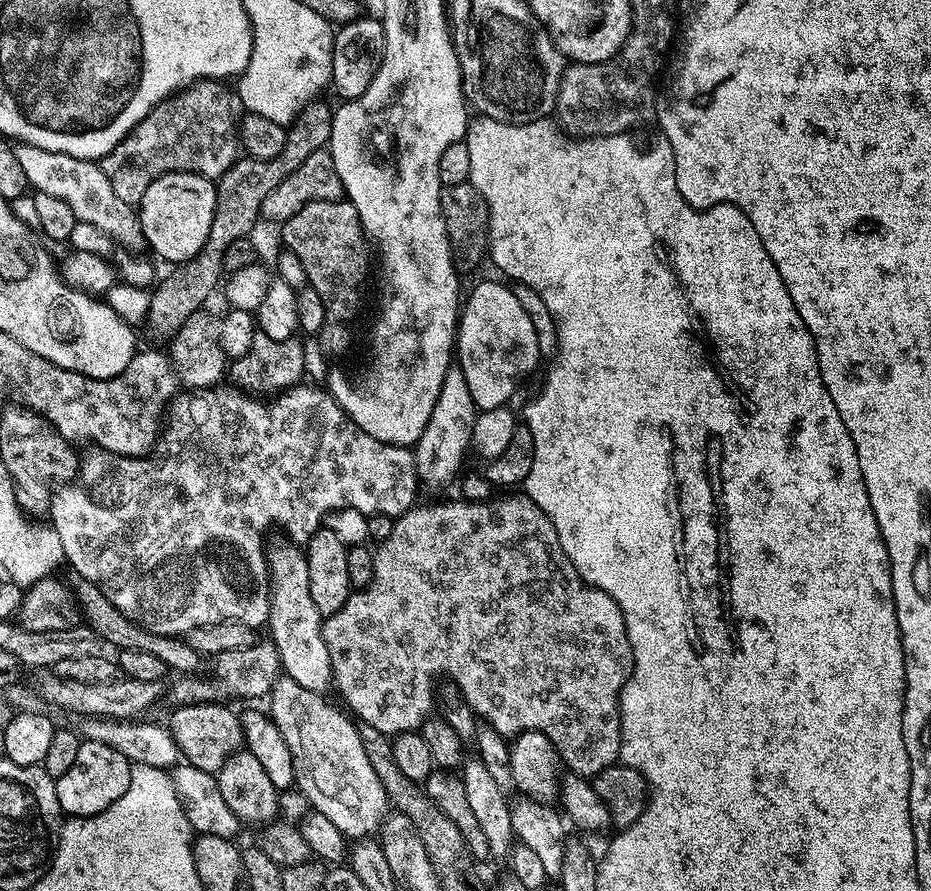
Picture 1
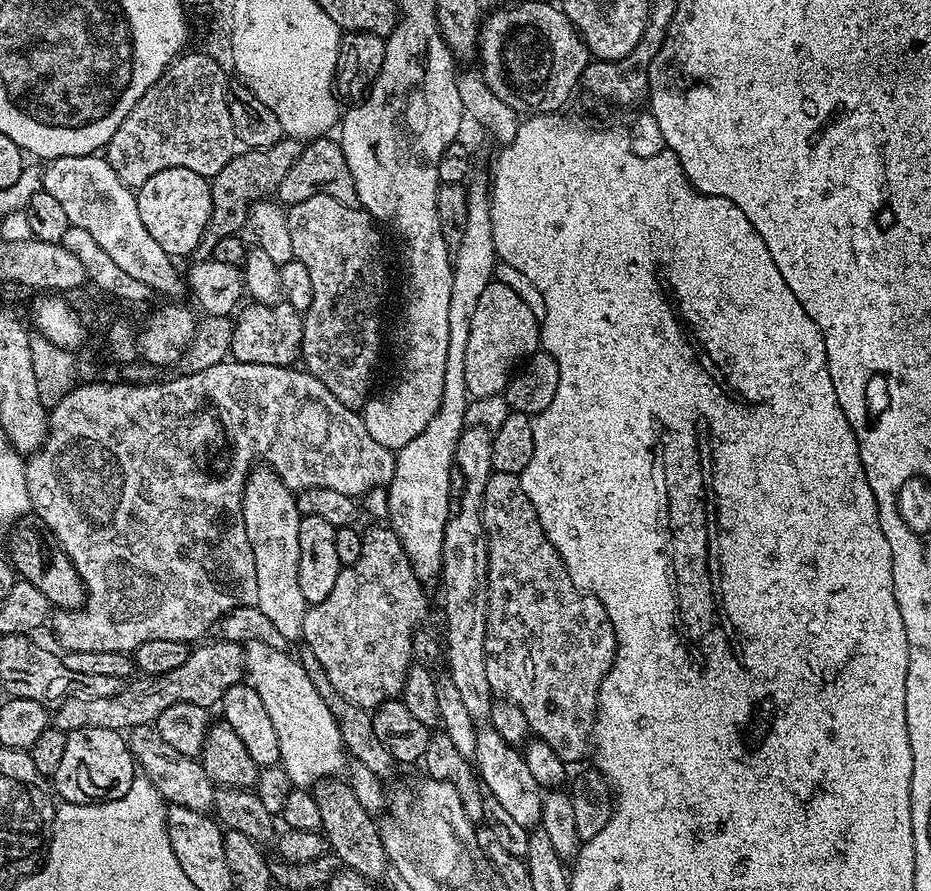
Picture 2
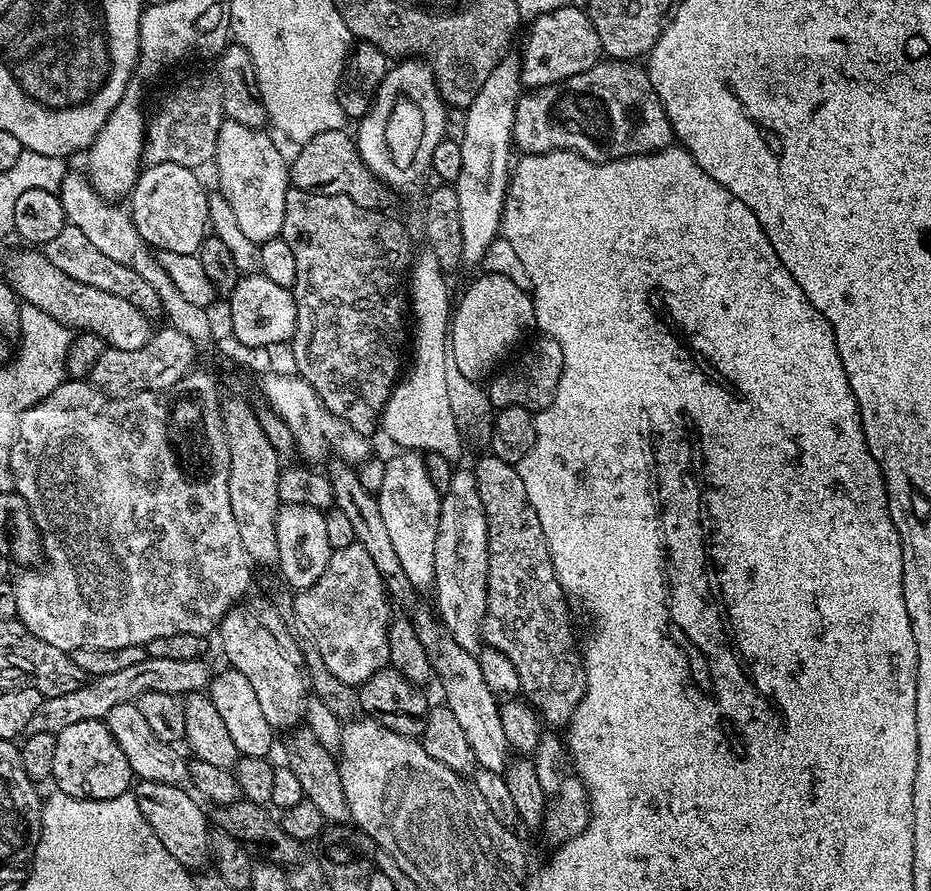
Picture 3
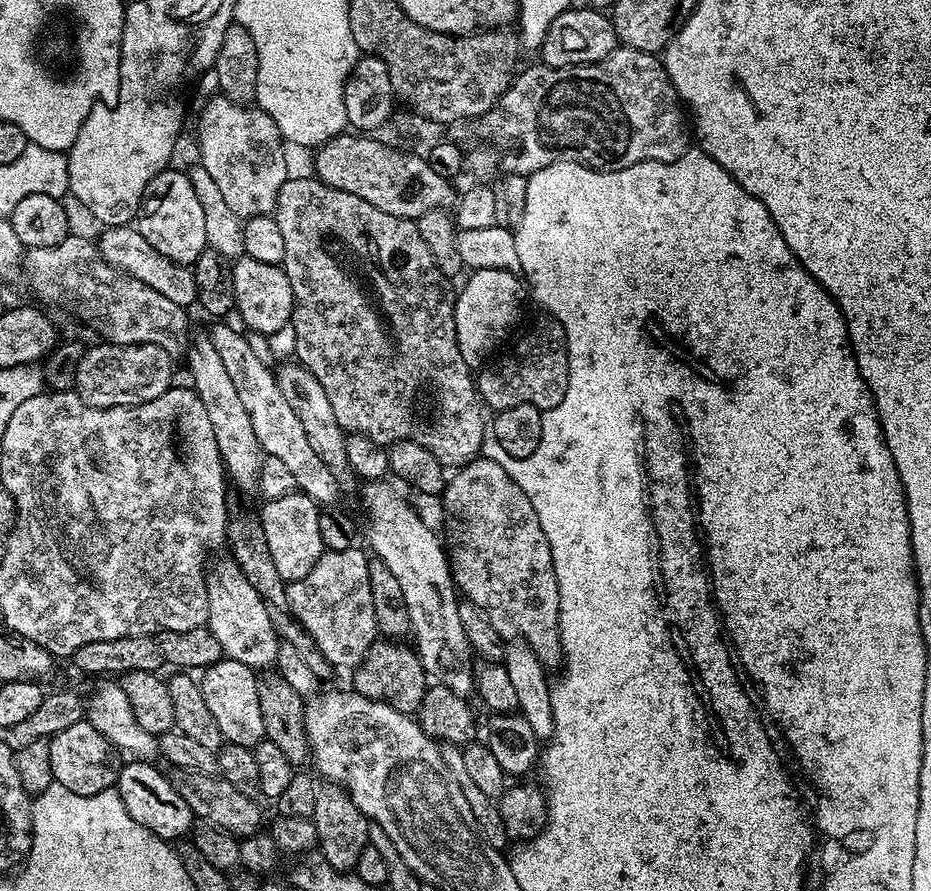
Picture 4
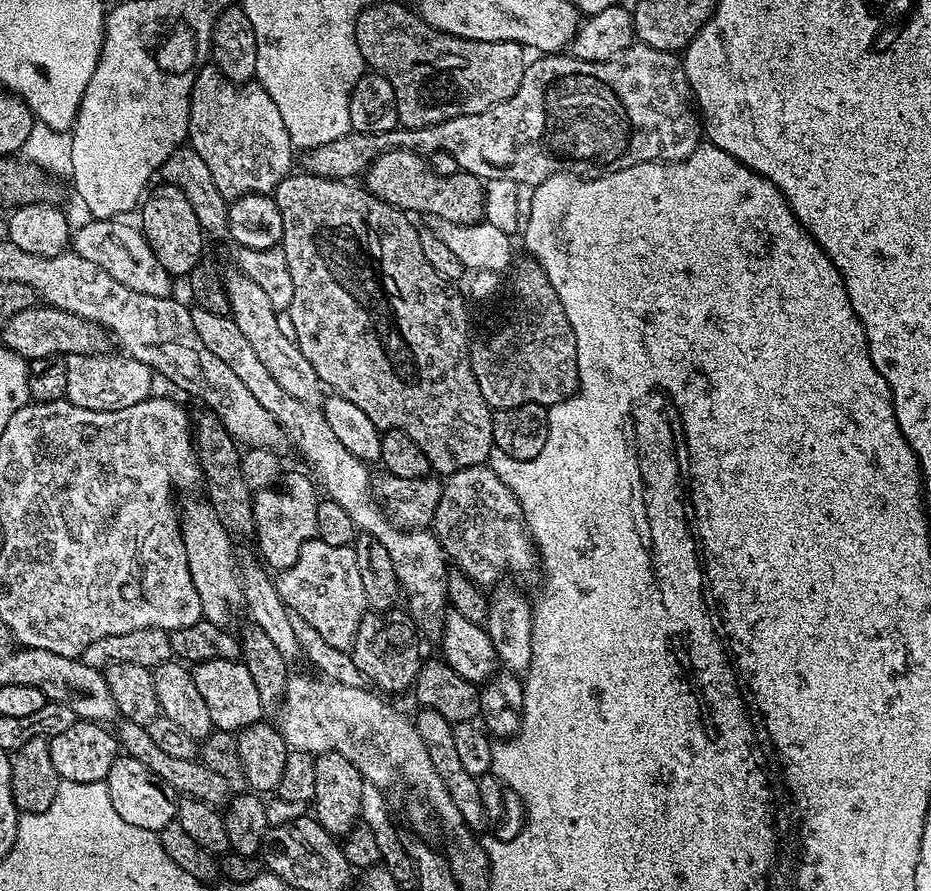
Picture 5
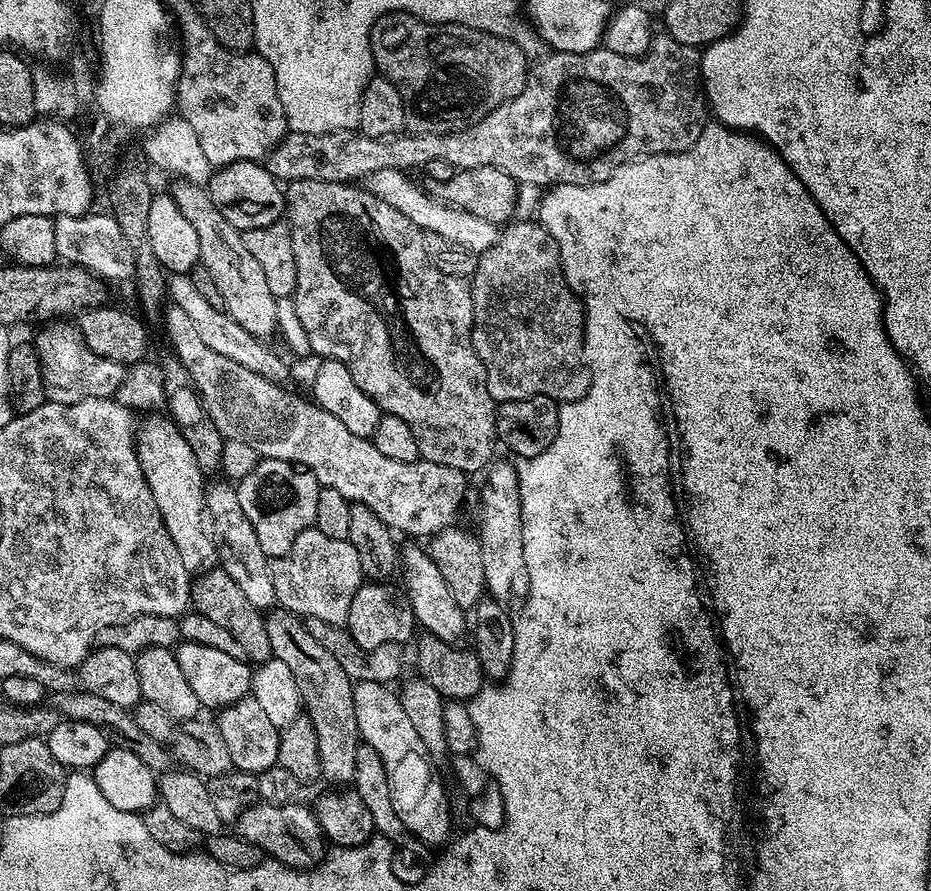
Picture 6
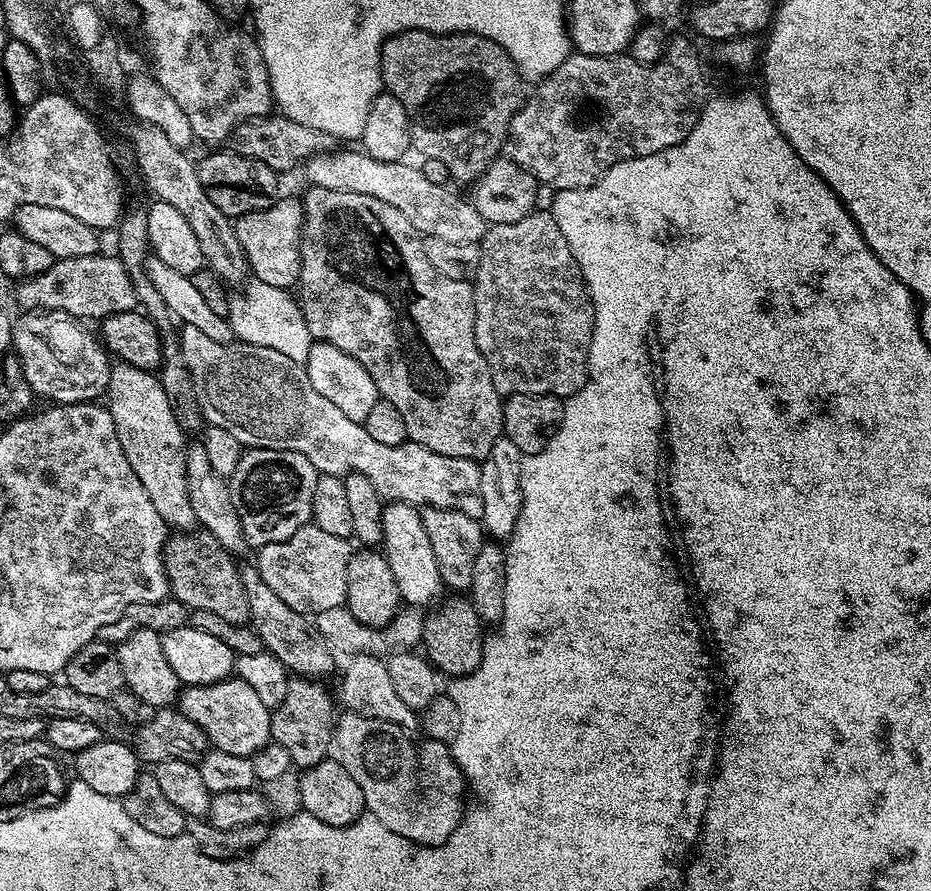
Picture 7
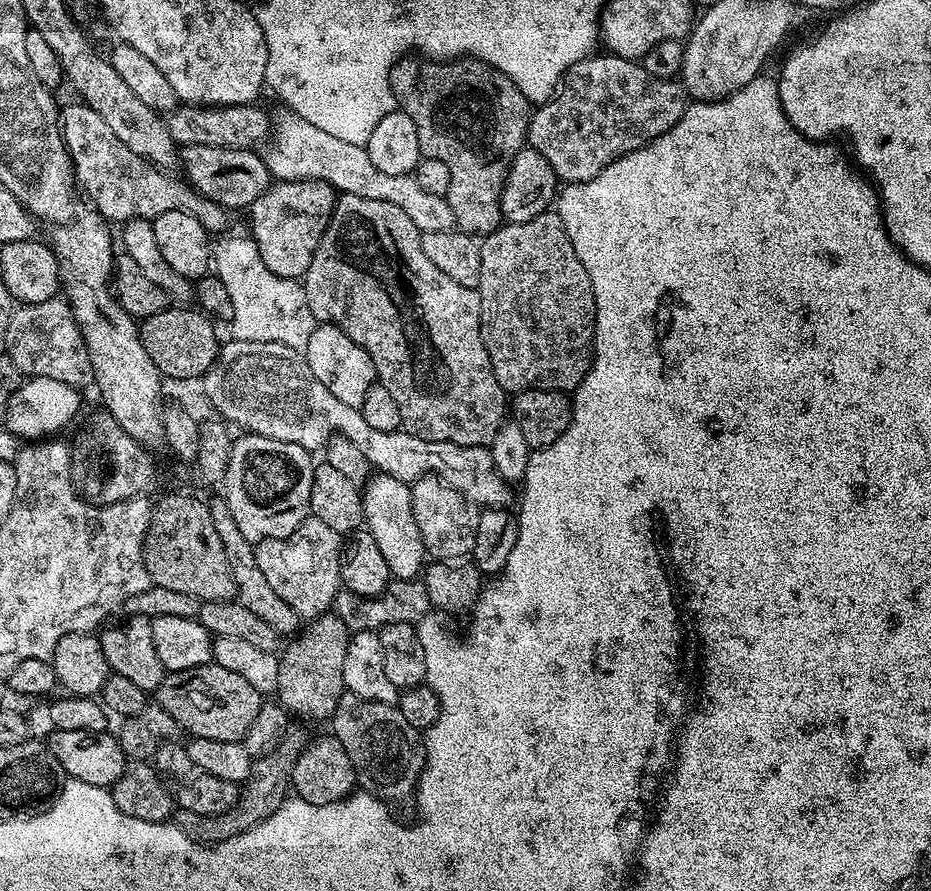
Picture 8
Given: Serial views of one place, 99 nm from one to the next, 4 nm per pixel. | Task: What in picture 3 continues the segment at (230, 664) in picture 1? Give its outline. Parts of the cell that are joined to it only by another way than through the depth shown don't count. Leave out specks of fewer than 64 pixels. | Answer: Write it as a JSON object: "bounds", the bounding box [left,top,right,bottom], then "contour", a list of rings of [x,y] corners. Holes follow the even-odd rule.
{"bounds":[24,656,210,736],"contour":[[[148,656],[142,662],[134,662],[134,666],[126,670],[118,670],[114,674],[102,674],[91,677],[78,690],[70,690],[70,694],[58,694],[47,697],[42,706],[30,718],[24,736],[30,734],[46,734],[61,732],[66,726],[74,726],[74,722],[87,720],[104,720],[114,710],[114,706],[131,704],[147,692],[161,692],[175,696],[187,696],[190,692],[202,692],[210,683],[207,659],[179,660],[178,658],[154,658]]]}

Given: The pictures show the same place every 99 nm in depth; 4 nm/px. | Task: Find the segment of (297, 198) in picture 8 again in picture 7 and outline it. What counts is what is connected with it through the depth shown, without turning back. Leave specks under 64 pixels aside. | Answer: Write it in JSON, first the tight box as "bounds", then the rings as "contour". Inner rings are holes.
{"bounds":[234,199,304,289],"contour":[[[276,199],[266,210],[235,217],[234,223],[251,275],[266,282],[266,286],[291,289],[300,278],[300,227],[304,224],[304,206],[299,199],[284,199]]]}

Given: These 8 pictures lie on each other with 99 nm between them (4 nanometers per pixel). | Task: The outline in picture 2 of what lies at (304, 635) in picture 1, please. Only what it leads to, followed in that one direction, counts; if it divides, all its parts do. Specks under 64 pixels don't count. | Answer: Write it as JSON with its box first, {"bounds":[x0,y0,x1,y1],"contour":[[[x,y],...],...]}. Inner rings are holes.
{"bounds":[242,466,308,642],"contour":[[[267,466],[253,467],[244,487],[242,518],[246,526],[246,538],[254,554],[254,574],[258,574],[255,605],[288,642],[298,640],[303,635],[301,626],[308,609],[302,586],[298,586],[298,526],[301,515],[296,496],[282,482],[280,475]]]}

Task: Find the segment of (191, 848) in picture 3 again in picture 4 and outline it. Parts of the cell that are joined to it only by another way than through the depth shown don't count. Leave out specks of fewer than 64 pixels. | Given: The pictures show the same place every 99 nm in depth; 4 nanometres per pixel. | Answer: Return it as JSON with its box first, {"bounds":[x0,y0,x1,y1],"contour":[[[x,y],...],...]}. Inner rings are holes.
{"bounds":[115,759,194,842],"contour":[[[129,759],[121,767],[115,791],[120,797],[120,803],[126,806],[130,818],[134,818],[134,822],[146,826],[146,830],[158,834],[158,838],[176,842],[191,833],[194,817],[190,806],[186,806],[186,798],[182,798],[182,794],[174,790],[171,779],[165,773],[163,776],[156,766],[155,763],[146,760]]]}

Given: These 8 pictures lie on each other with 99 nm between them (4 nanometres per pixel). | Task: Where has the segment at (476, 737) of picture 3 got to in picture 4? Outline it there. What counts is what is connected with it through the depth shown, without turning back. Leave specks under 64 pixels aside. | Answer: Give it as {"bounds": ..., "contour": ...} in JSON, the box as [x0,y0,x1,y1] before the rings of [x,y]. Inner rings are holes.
{"bounds":[364,480,476,698],"contour":[[[370,480],[364,487],[364,508],[368,511],[368,544],[372,547],[371,555],[390,566],[390,574],[398,578],[402,586],[402,598],[406,598],[406,610],[410,610],[410,636],[414,641],[416,652],[424,671],[437,685],[454,690],[454,694],[468,698],[476,687],[474,675],[474,653],[466,638],[466,630],[462,630],[462,618],[458,618],[458,589],[453,581],[450,560],[446,548],[440,545],[432,528],[406,504],[384,480]]]}

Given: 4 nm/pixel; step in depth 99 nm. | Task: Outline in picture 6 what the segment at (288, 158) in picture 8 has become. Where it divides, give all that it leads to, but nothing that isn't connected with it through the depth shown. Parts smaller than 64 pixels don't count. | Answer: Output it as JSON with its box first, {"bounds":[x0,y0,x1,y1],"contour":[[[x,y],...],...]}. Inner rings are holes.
{"bounds":[366,170,501,254],"contour":[[[378,170],[372,176],[367,177],[366,187],[369,192],[382,198],[382,202],[386,202],[390,206],[394,206],[394,210],[406,214],[406,218],[410,218],[410,222],[414,222],[414,226],[418,226],[423,233],[433,232],[446,238],[446,242],[454,242],[454,246],[462,246],[477,254],[490,250],[490,246],[494,246],[494,242],[501,233],[501,229],[497,225],[486,222],[486,218],[478,218],[476,214],[470,214],[452,204],[445,204],[433,193],[432,197],[426,189],[419,188],[410,177],[408,172]]]}

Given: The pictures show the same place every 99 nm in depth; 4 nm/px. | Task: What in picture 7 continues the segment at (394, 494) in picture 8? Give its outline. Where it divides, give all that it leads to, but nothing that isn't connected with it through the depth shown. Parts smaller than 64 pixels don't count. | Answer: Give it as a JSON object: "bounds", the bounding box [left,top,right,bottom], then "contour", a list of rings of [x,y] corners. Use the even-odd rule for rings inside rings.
{"bounds":[382,502,446,610],"contour":[[[399,502],[384,504],[382,551],[386,562],[390,562],[394,582],[398,582],[400,599],[405,605],[424,610],[435,605],[445,595],[446,589],[438,570],[438,558],[434,558],[434,549],[430,547],[430,538],[426,534],[424,517],[419,507]]]}

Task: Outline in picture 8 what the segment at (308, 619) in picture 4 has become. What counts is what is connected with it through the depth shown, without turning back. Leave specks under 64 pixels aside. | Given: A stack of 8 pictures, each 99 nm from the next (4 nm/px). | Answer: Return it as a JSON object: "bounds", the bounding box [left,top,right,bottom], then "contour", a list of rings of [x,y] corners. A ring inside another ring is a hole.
{"bounds":[255,515,341,622],"contour":[[[309,515],[286,538],[270,538],[255,545],[258,566],[262,575],[270,581],[274,594],[297,612],[305,621],[311,622],[318,616],[325,615],[335,605],[336,594],[341,591],[340,549],[341,533],[330,530],[326,522],[317,516]]]}

